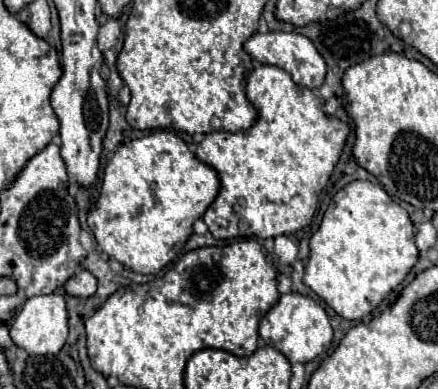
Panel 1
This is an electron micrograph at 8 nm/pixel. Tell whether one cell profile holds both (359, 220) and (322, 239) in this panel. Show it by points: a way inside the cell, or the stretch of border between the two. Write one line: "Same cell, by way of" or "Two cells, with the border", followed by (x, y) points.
Same cell, by way of (354, 224), (343, 227)

